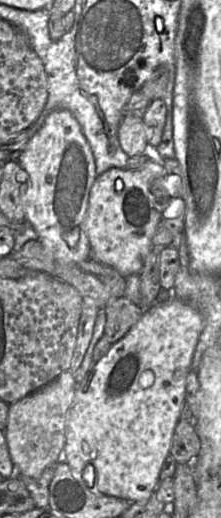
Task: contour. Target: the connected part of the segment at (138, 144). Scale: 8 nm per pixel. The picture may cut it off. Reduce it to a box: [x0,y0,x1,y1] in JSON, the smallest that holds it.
[118,114,149,158]

